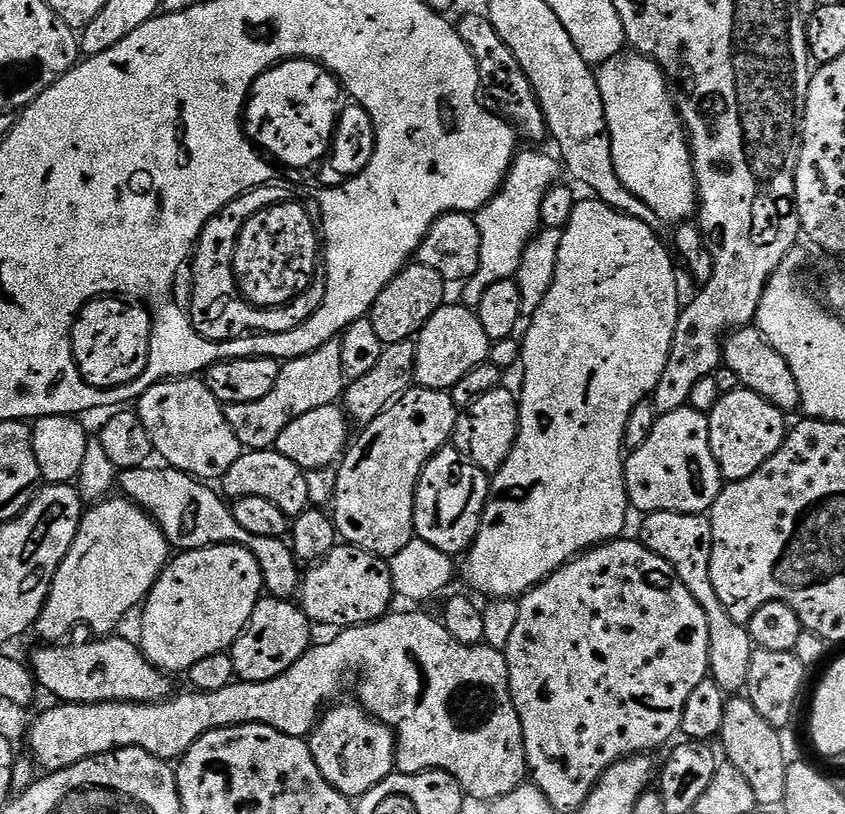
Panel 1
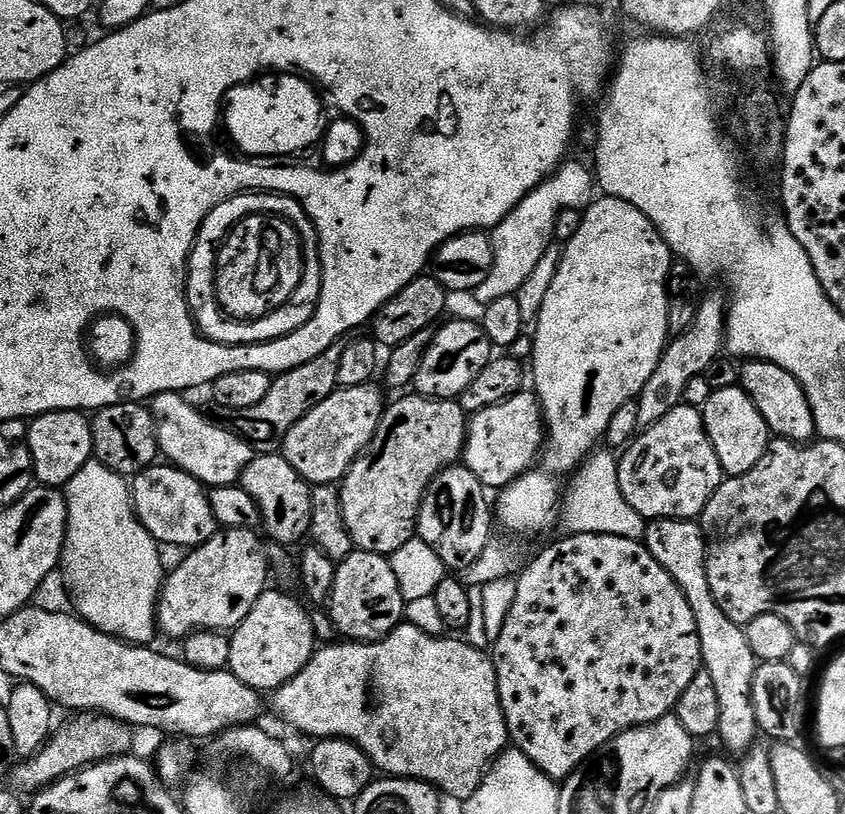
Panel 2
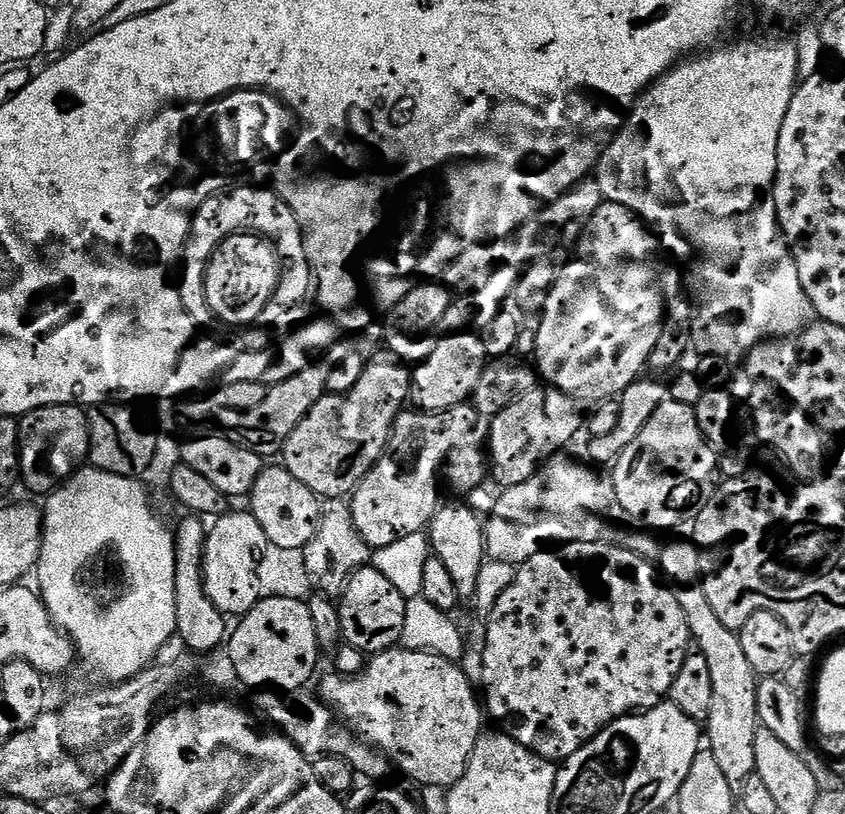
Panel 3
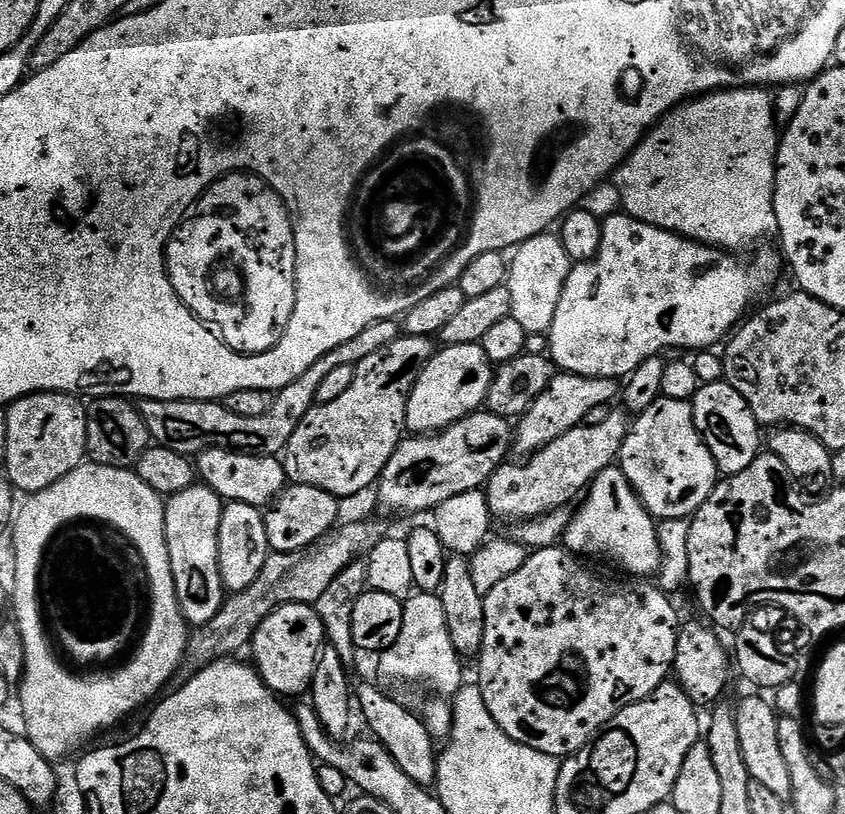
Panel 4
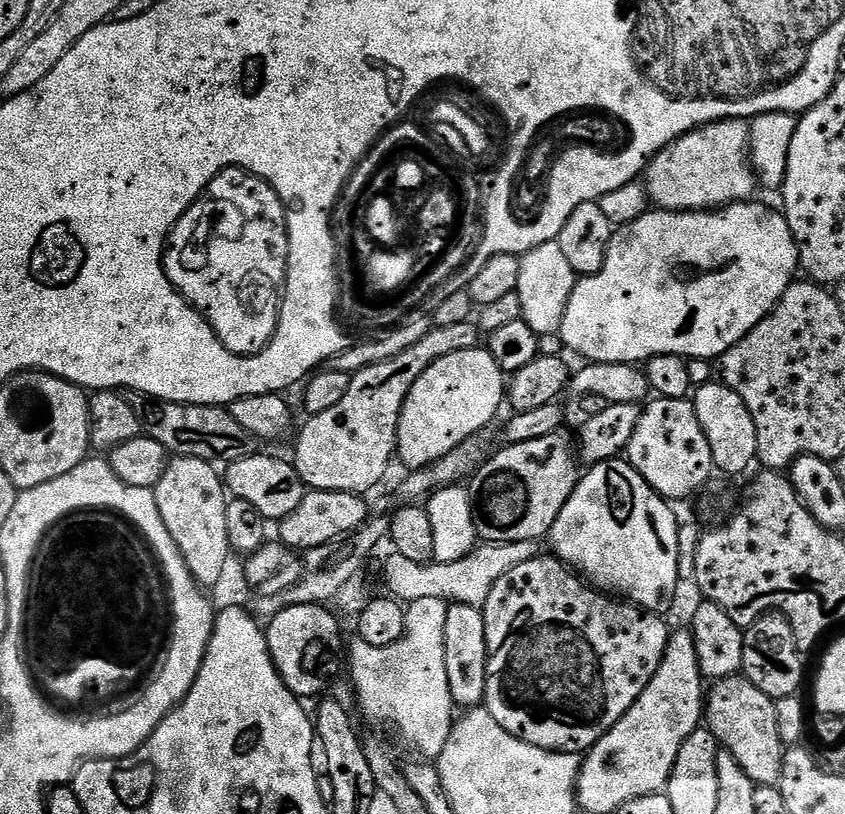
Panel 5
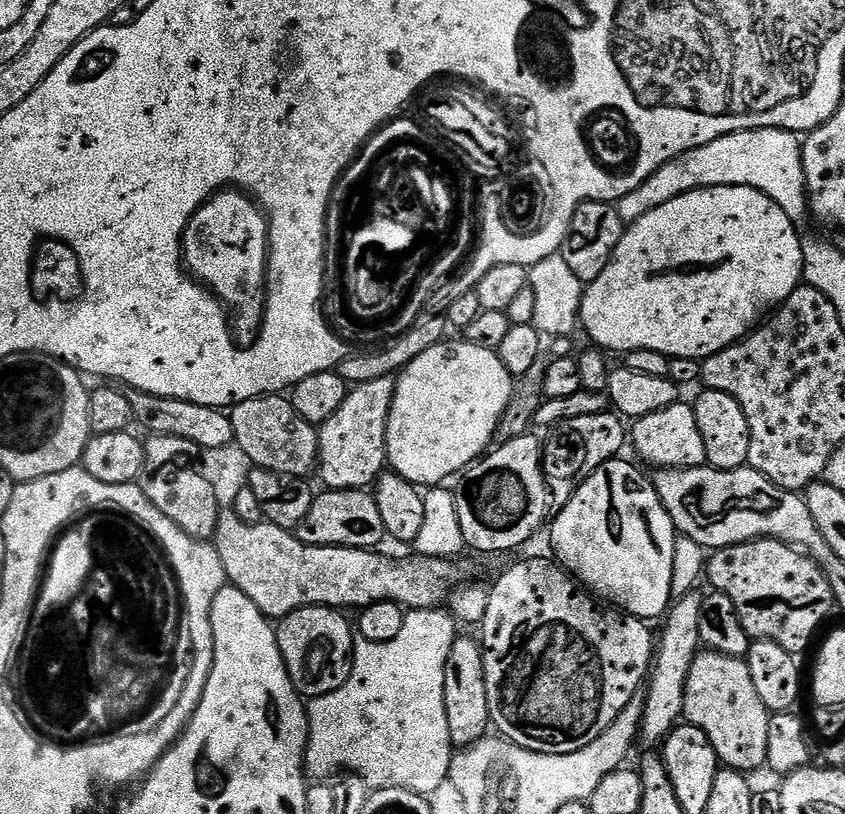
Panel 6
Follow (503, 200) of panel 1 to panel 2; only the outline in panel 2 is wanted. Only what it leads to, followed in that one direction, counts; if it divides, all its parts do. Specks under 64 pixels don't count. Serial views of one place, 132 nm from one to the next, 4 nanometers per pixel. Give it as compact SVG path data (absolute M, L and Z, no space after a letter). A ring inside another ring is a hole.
M565 159L551 176L547 176L539 186L530 190L530 194L526 194L526 198L522 198L522 202L518 202L518 206L514 206L514 210L510 210L510 214L506 214L506 218L502 218L502 222L491 229L494 266L490 274L486 274L486 282L482 282L482 286L475 290L477 305L483 306L498 298L515 296L522 282L530 278L530 273L542 254L553 247L554 222L558 220L558 214L562 214L562 210L583 210L588 207L594 196L594 172L589 165L587 168L572 159Z

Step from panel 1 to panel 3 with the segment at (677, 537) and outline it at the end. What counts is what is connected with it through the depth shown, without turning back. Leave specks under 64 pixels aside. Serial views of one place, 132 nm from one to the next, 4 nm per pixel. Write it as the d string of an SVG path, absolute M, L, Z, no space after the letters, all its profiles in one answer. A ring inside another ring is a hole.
M691 539L672 540L660 549L658 572L670 585L674 598L678 598L678 606L682 606L682 614L686 614L686 626L690 626L695 647L710 666L714 698L710 702L710 718L706 722L706 748L714 754L722 774L726 774L726 782L730 782L732 789L736 790L756 770L754 738L762 726L756 693L758 677L754 666L750 666L750 661L742 651L739 635L720 621L706 598L700 570L700 554L700 549Z

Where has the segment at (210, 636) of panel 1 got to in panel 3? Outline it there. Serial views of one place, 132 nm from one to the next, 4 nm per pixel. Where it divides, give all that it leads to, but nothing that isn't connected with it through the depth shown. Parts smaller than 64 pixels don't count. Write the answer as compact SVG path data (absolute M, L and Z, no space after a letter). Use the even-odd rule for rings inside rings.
M229 511L213 521L207 529L204 542L204 589L218 606L218 610L228 618L245 616L260 599L259 564L269 543L265 530L259 525L251 511Z

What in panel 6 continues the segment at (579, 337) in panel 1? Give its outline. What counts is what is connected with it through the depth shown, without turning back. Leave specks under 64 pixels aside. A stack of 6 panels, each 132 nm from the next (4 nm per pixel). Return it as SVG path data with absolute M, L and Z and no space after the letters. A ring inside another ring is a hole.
M718 186L717 188L699 188L693 192L682 194L678 198L670 198L670 202L662 202L662 206L658 206L658 210L650 210L650 214L642 214L642 218L638 218L634 223L627 225L624 230L624 237L618 242L618 246L614 250L614 254L610 258L610 262L606 266L606 270L602 270L602 274L598 274L598 278L594 278L592 283L583 289L583 300L581 302L579 323L588 331L588 336L593 340L591 342L597 349L607 350L609 353L621 352L627 354L634 350L658 350L658 354L667 356L671 359L690 358L691 360L699 360L703 362L706 358L710 358L714 354L718 354L722 350L726 350L731 344L736 344L744 339L749 332L757 327L758 322L763 321L769 315L770 310L775 310L781 304L786 302L786 298L790 298L790 294L794 294L796 288L801 287L804 279L804 255L802 254L802 246L800 245L802 236L798 231L798 225L790 222L790 218L786 218L786 210L782 210L782 206L778 206L778 202L774 202L770 198L766 198L766 194L762 194L758 190L754 190L750 186Z

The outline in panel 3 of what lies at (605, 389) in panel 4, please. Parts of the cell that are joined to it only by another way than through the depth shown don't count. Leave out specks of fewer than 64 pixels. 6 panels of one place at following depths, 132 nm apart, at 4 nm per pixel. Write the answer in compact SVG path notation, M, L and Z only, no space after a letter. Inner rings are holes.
M537 386L491 417L486 432L486 452L490 457L490 472L492 468L492 476L501 489L526 482L545 462L567 449L564 447L582 428L582 416L580 420L576 407L576 397L551 386Z

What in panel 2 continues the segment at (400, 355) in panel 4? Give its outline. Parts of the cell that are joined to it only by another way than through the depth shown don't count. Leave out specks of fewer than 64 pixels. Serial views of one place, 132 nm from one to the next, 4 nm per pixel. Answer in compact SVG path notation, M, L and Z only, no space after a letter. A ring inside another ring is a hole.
M369 382L362 386L337 387L326 402L318 402L286 434L282 455L309 485L335 485L343 481L350 466L374 438L386 407L386 399L374 385Z

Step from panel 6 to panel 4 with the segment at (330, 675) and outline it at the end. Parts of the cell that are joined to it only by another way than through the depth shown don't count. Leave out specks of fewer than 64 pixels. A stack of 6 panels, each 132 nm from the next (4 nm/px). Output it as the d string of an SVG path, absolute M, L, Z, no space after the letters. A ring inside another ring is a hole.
M287 604L271 612L252 635L250 660L264 679L264 685L277 696L289 698L300 696L303 692L305 695L312 687L314 666L325 643L324 627L315 607L310 604Z

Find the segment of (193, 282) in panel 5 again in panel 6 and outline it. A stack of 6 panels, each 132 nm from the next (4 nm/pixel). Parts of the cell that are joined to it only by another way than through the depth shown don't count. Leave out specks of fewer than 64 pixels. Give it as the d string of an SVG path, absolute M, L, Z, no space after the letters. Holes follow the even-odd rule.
M221 190L209 196L206 203L190 218L182 237L182 260L187 271L203 282L224 305L230 328L239 343L251 345L264 322L264 301L268 278L268 218L251 196L240 190Z

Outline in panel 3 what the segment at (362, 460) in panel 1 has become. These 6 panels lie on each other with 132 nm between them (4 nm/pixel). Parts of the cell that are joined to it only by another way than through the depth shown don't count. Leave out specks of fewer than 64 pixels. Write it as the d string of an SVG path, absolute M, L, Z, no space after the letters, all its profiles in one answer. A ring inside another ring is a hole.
M465 402L448 408L445 412L425 412L423 410L405 410L394 422L392 437L388 439L388 445L378 458L378 462L368 473L361 478L360 485L350 496L350 509L353 516L353 526L362 534L362 538L369 548L375 550L382 546L388 546L390 542L398 542L398 538L406 538L415 532L424 532L432 523L432 517L436 515L437 508L441 507L440 487L449 488L452 492L472 492L480 484L480 471L486 468L486 424L478 414L478 410L472 408L471 403Z

